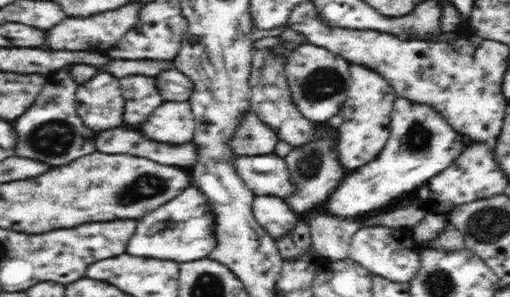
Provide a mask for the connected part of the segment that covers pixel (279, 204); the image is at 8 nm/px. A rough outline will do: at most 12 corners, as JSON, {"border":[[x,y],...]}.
{"border":[[256,195],[252,211],[275,240],[304,219],[281,197]]}

